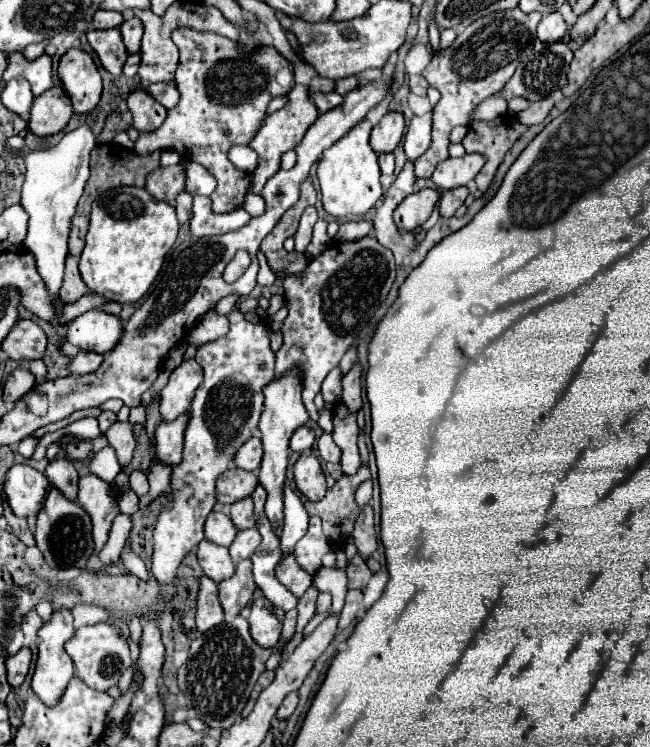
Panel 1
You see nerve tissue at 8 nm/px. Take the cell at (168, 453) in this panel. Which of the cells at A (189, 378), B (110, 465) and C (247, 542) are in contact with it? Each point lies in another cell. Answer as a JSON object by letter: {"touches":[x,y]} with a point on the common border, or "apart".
{"A":{"touches":[174,419]},"B":"apart","C":"apart"}

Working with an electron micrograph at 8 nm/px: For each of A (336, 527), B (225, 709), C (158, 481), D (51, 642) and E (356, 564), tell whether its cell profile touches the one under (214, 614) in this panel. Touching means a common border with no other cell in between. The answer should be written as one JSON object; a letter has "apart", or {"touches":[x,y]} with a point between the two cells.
{"A":"apart","B":{"touches":[211,627]},"C":"apart","D":"apart","E":"apart"}

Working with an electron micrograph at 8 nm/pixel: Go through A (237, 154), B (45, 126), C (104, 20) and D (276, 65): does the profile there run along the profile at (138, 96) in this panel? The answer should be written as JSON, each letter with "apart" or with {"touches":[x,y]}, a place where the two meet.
{"A":"apart","B":"apart","C":"apart","D":{"touches":[158,126]}}

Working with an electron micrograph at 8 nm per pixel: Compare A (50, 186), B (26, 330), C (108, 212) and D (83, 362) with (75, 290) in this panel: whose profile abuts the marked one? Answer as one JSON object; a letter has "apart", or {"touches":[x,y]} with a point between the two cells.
{"A":{"touches":[63,273]},"B":"apart","C":{"touches":[80,274]},"D":"apart"}

